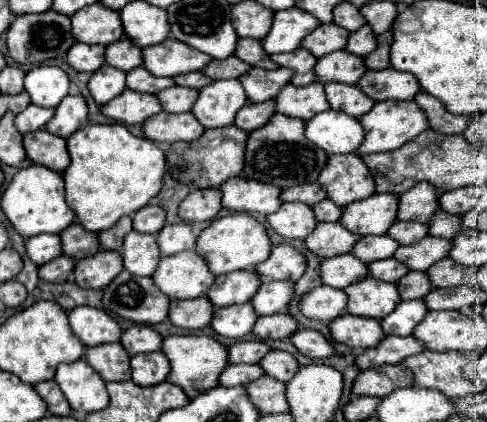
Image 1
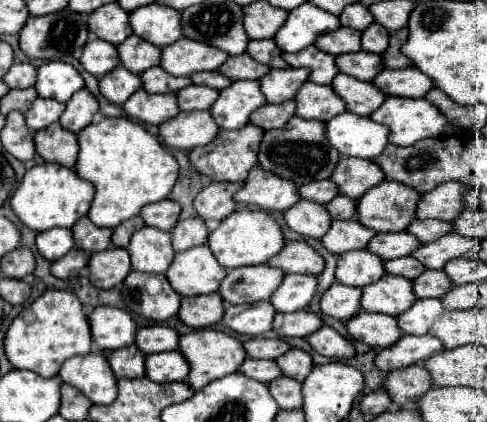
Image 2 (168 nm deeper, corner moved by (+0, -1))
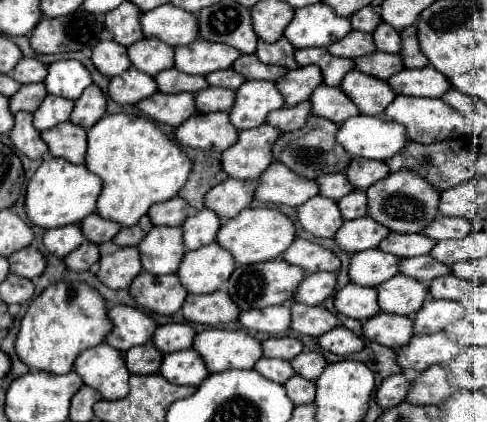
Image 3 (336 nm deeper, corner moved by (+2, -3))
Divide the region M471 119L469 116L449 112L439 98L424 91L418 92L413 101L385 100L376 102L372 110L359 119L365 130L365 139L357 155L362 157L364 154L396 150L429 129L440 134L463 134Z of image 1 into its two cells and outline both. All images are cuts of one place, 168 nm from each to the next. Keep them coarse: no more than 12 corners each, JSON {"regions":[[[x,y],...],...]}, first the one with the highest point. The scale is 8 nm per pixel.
{"regions":[[[424,91],[413,101],[426,113],[430,129],[463,134],[471,117],[449,112]],[[385,100],[359,120],[357,153],[396,150],[430,129],[415,101]]]}

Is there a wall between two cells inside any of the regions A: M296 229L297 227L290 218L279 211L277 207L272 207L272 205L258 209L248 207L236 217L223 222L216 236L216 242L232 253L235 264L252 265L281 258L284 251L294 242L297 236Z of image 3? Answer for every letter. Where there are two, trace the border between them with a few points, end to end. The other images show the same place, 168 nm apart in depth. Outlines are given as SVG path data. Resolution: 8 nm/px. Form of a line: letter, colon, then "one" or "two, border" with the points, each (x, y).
A: one

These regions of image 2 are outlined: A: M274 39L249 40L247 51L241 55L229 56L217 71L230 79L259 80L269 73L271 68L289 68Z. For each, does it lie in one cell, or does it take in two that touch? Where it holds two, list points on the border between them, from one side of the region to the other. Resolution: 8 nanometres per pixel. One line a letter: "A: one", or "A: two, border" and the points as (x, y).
A: two, border (244, 52), (257, 60), (270, 68)

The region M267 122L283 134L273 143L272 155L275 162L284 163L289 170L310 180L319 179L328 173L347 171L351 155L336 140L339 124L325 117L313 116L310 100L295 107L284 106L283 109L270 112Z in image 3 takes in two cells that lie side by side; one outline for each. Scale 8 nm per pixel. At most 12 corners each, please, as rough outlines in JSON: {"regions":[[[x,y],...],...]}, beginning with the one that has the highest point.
{"regions":[[[309,100],[270,112],[267,122],[284,134],[304,128],[313,116]],[[311,116],[273,143],[275,162],[315,180],[347,171],[339,124]]]}

